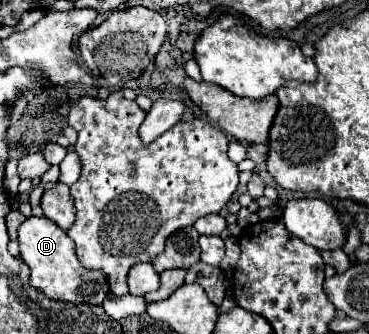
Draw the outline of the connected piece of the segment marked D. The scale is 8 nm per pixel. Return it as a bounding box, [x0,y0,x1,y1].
[19,217,109,305]

